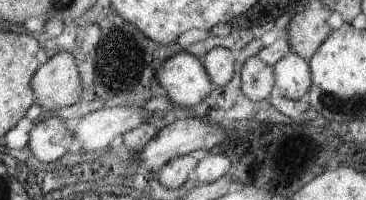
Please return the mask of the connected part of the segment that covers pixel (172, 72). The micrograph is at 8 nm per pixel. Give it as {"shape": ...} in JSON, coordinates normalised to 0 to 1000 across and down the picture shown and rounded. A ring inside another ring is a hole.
{"shape":[[[527,265],[462,280],[426,345],[432,420],[484,525],[516,535],[544,515],[585,445],[571,370]]]}

